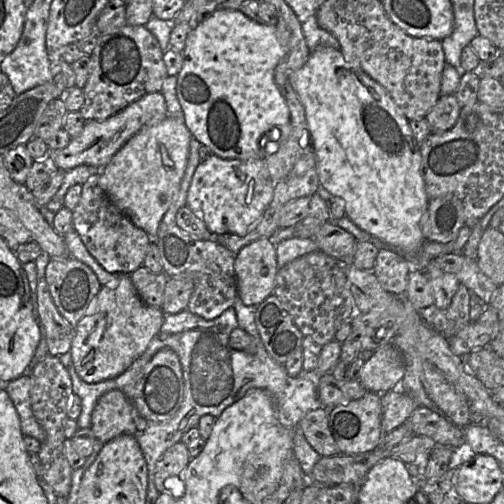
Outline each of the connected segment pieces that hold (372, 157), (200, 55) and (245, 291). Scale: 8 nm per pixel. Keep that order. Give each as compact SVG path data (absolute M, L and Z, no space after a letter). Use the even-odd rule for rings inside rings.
M322 47L311 51L307 62L290 75L290 83L305 110L306 121L315 155L316 170L320 181L319 188L324 188L330 194L342 198L345 201L346 216L359 228L382 241L386 248L391 248L404 255L416 254L426 242L422 226L425 223L425 214L429 199L427 197L423 177L422 156L419 143L413 136L409 125L409 119L395 104L390 94L382 85L372 79L357 62L347 60L342 51L337 48Z
M222 9L199 23L193 24L182 52L183 66L177 75L177 97L184 114L184 122L192 137L225 159L249 160L264 158L259 145L261 136L279 128L277 141L269 141L271 151L280 151L280 144L289 134L290 111L285 98L275 82L275 69L284 56L277 39L276 28L258 23L239 9Z
M259 238L245 245L235 255L234 268L238 298L247 306L258 306L275 288L278 272L276 245L269 238Z

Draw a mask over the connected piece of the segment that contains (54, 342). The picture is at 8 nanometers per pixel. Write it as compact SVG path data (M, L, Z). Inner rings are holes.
M44 278L37 280L37 315L45 329L48 353L61 356L70 351L75 329L68 325L57 311Z

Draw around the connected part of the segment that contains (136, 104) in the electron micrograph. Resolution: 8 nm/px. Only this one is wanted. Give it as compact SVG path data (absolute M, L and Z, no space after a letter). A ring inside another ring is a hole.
M162 93L146 94L106 120L87 120L82 133L72 138L67 147L49 150L48 156L58 169L69 171L79 165L103 168L121 147L143 128L151 126L168 116L166 101Z

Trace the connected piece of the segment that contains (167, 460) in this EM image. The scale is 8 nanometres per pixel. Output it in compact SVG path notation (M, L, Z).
M180 442L169 447L156 464L155 471L155 487L159 493L171 494L164 487L164 481L171 476L182 474L187 467L191 457L188 452L188 445Z

